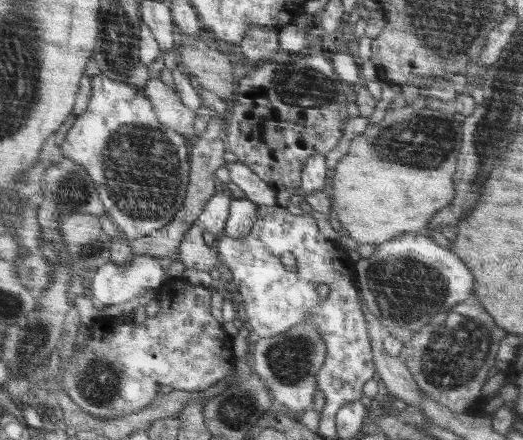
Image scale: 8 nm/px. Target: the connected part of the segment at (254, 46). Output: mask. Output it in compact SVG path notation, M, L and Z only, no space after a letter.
M272 27L250 29L238 49L243 55L247 55L247 63L273 61L275 57L280 56L277 29Z

